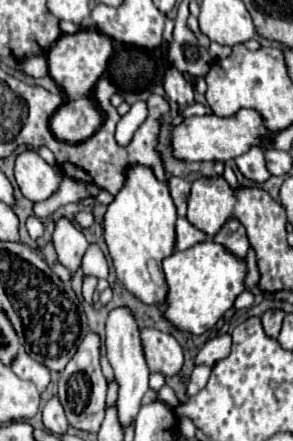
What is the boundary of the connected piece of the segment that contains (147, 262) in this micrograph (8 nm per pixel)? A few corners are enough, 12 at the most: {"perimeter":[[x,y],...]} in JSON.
{"perimeter":[[129,164],[105,212],[119,282],[145,304],[167,290],[175,204],[151,168]]}

